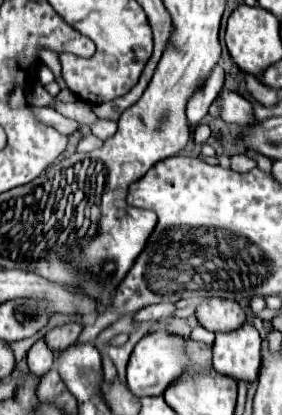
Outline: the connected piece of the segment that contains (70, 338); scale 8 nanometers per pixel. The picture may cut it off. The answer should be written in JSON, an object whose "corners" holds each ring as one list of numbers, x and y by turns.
{"corners":[[70,323,70,325,56,327,56,329,48,331,46,337,44,337,44,341,46,341,46,345,48,345,54,353,60,353,60,351,64,351,64,349,68,349,70,345,76,343,80,331,82,331,82,325]]}

